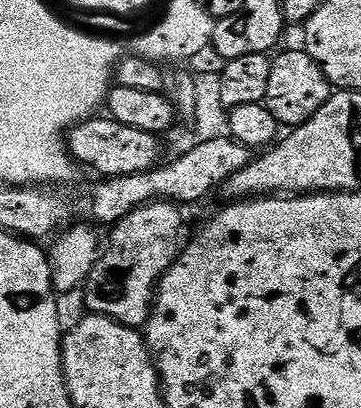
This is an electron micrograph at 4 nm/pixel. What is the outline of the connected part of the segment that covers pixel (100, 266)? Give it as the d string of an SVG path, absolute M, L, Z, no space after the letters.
M153 202L144 204L138 210L126 214L118 223L111 225L108 236L109 244L103 249L102 255L93 266L83 285L84 304L89 313L97 316L108 316L124 324L127 328L143 329L148 317L152 315L152 305L156 298L158 285L162 277L168 273L172 263L180 257L182 239L180 231L184 228L184 216L179 207L171 202Z

